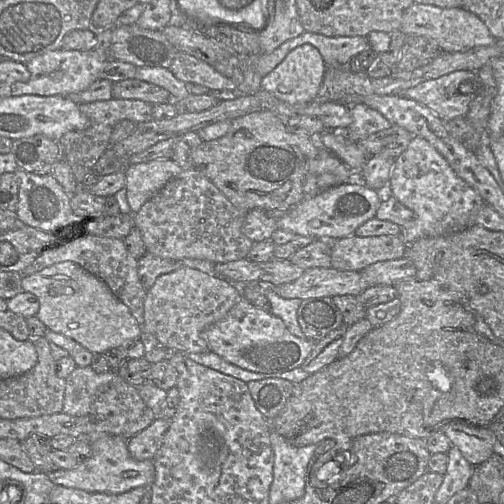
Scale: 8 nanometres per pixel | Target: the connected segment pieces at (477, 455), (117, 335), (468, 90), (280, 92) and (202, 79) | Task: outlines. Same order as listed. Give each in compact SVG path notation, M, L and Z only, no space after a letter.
M450 422L443 427L443 433L472 466L486 461L494 453L497 438L489 427Z
M73 261L59 262L23 276L22 288L38 298L40 307L36 316L50 331L73 339L93 354L104 354L110 349L121 347L128 340L139 339L142 334L142 327L129 308L114 296L108 285Z
M459 70L437 79L424 81L397 95L425 105L445 122L459 117L466 117L470 104L476 96L476 90L471 84L476 84L478 78L480 77L477 71Z
M302 44L290 51L274 70L261 79L262 89L290 106L306 105L315 100L326 69L319 50L311 44Z
M178 52L169 69L185 83L196 83L210 90L237 91L232 79L220 74L207 62L187 53Z

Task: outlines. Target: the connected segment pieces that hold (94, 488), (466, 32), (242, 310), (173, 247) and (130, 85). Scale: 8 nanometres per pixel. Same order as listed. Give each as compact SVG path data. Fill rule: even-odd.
M105 435L89 442L91 456L73 469L57 469L48 472L47 477L55 484L88 492L121 494L137 487L149 486L155 479L152 460L138 461L129 453L128 440L114 435Z
M414 3L404 11L400 31L405 35L431 38L442 52L468 51L475 47L493 45L498 40L476 14L463 7L441 8L435 5Z
M243 296L223 319L202 332L202 338L210 352L256 373L284 373L299 367L315 345L314 341L291 334L279 317L255 307Z
M183 170L169 180L155 195L134 214L134 227L138 228L147 252L161 258L208 260L214 264L247 258L253 242L242 233L248 211L235 207L226 196L201 172Z
M136 78L114 83L112 97L116 99L142 100L152 105L172 100L168 90Z

